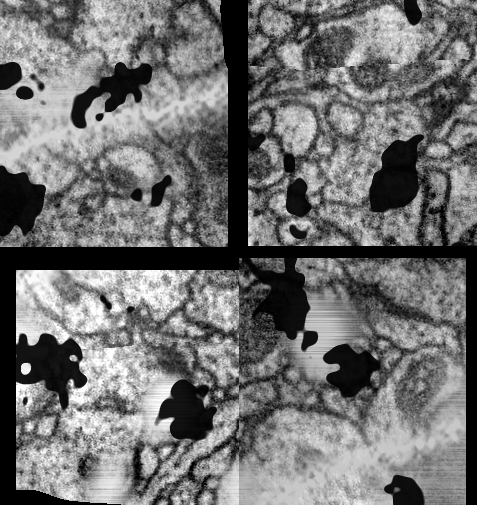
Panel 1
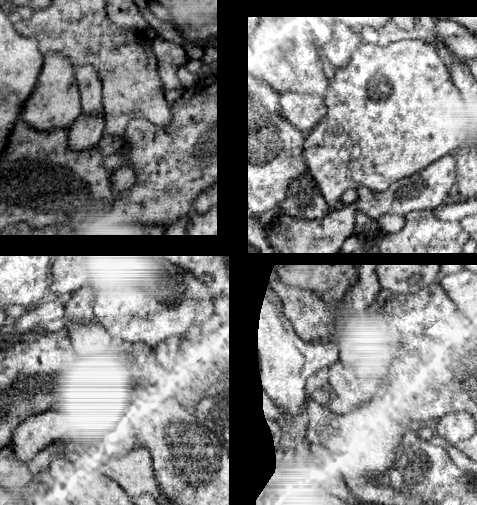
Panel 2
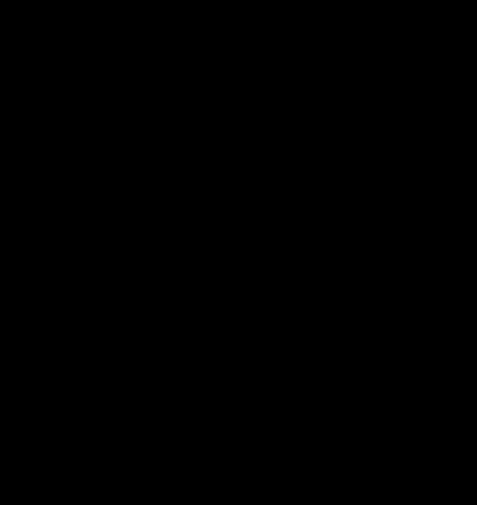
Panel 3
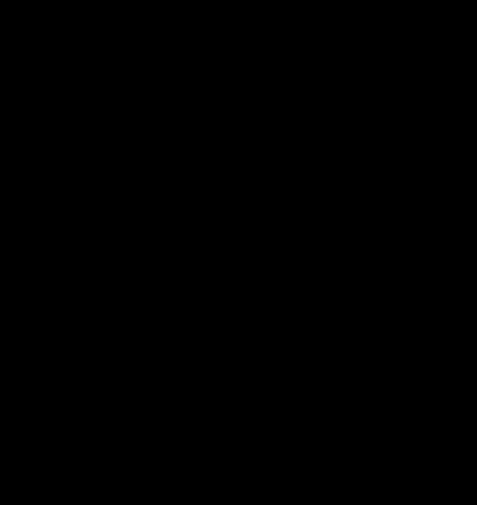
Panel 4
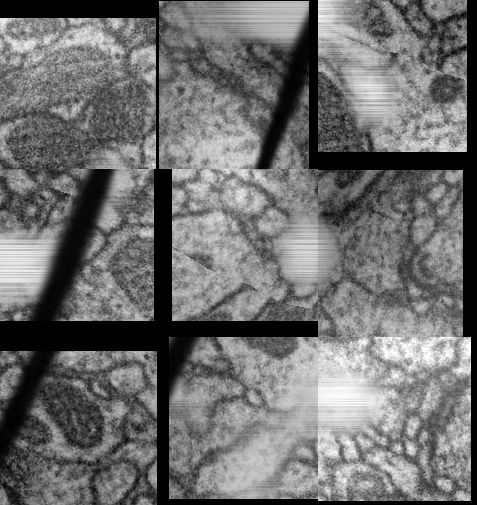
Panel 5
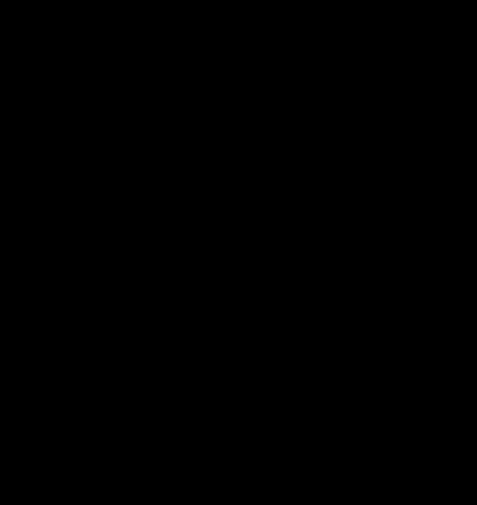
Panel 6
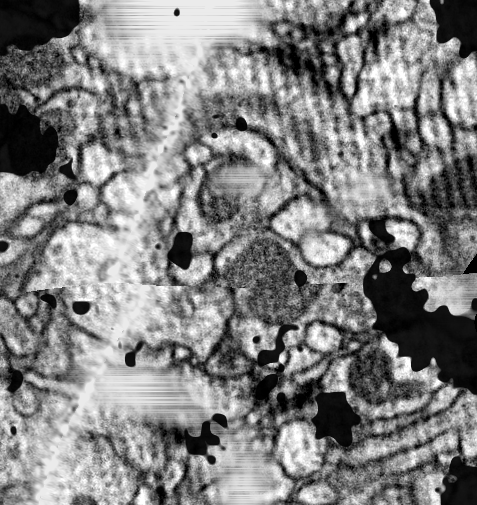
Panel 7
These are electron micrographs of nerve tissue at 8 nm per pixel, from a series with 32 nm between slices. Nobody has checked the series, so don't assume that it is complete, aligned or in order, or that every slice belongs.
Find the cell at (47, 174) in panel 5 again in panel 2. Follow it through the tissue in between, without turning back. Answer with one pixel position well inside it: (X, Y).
(90, 88)

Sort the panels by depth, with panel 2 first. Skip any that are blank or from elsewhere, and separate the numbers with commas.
2, 7, 1, 5

